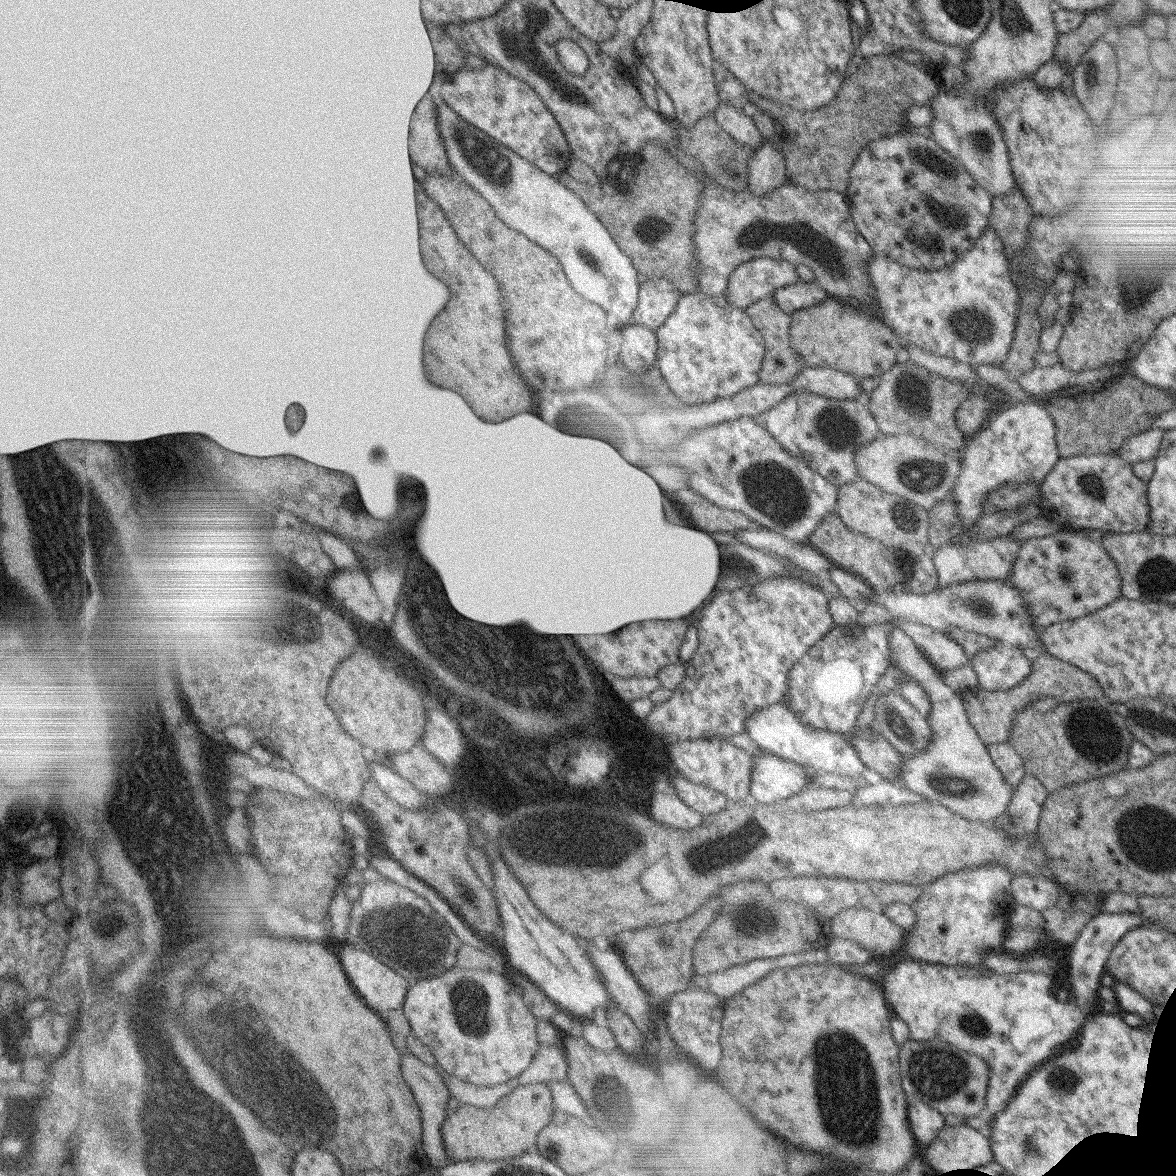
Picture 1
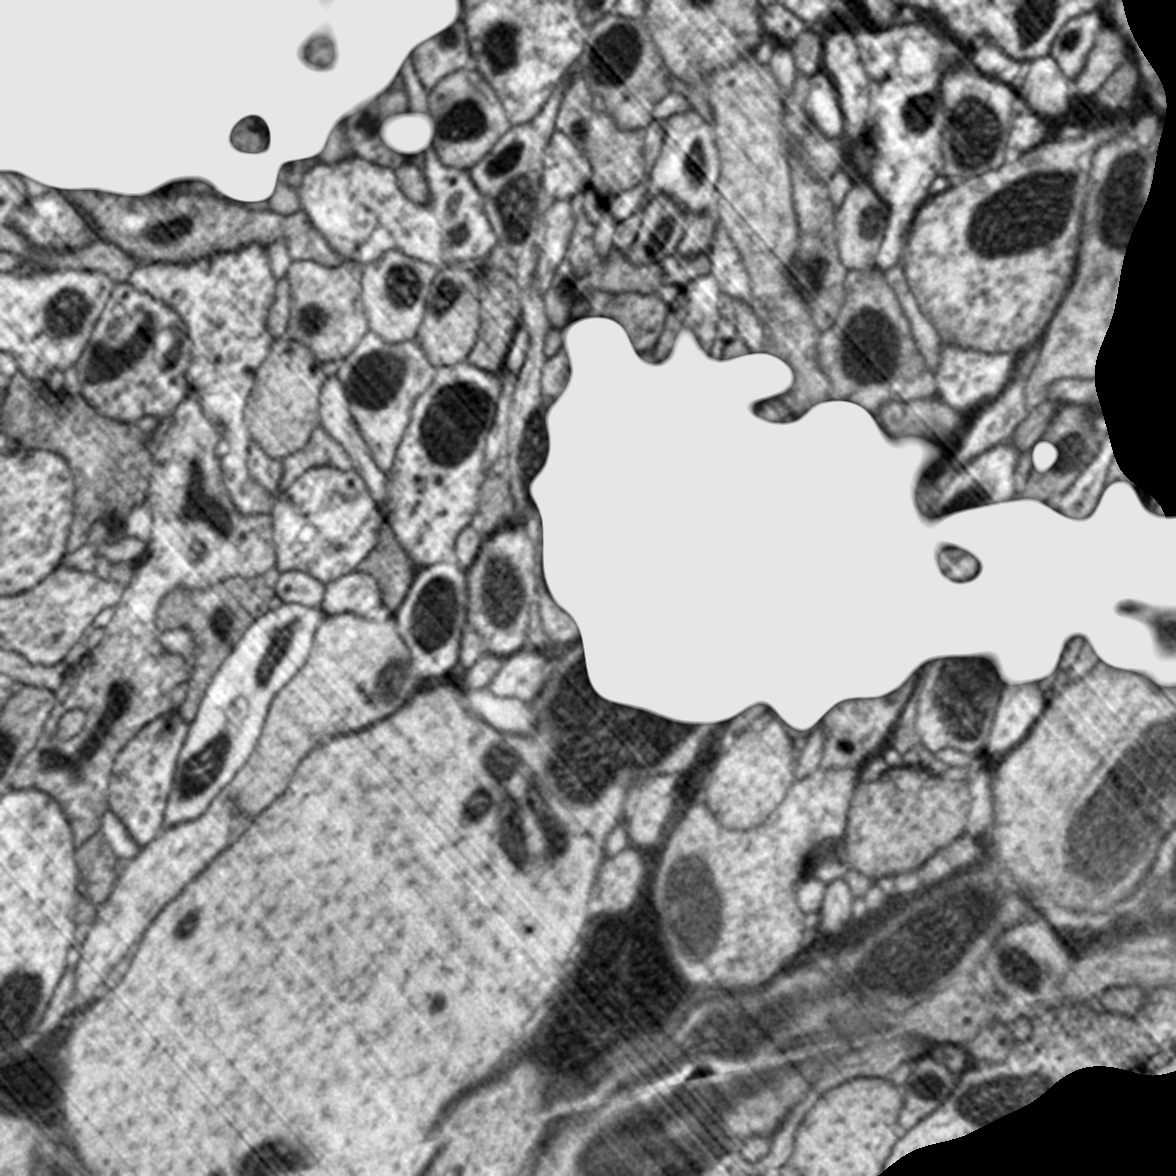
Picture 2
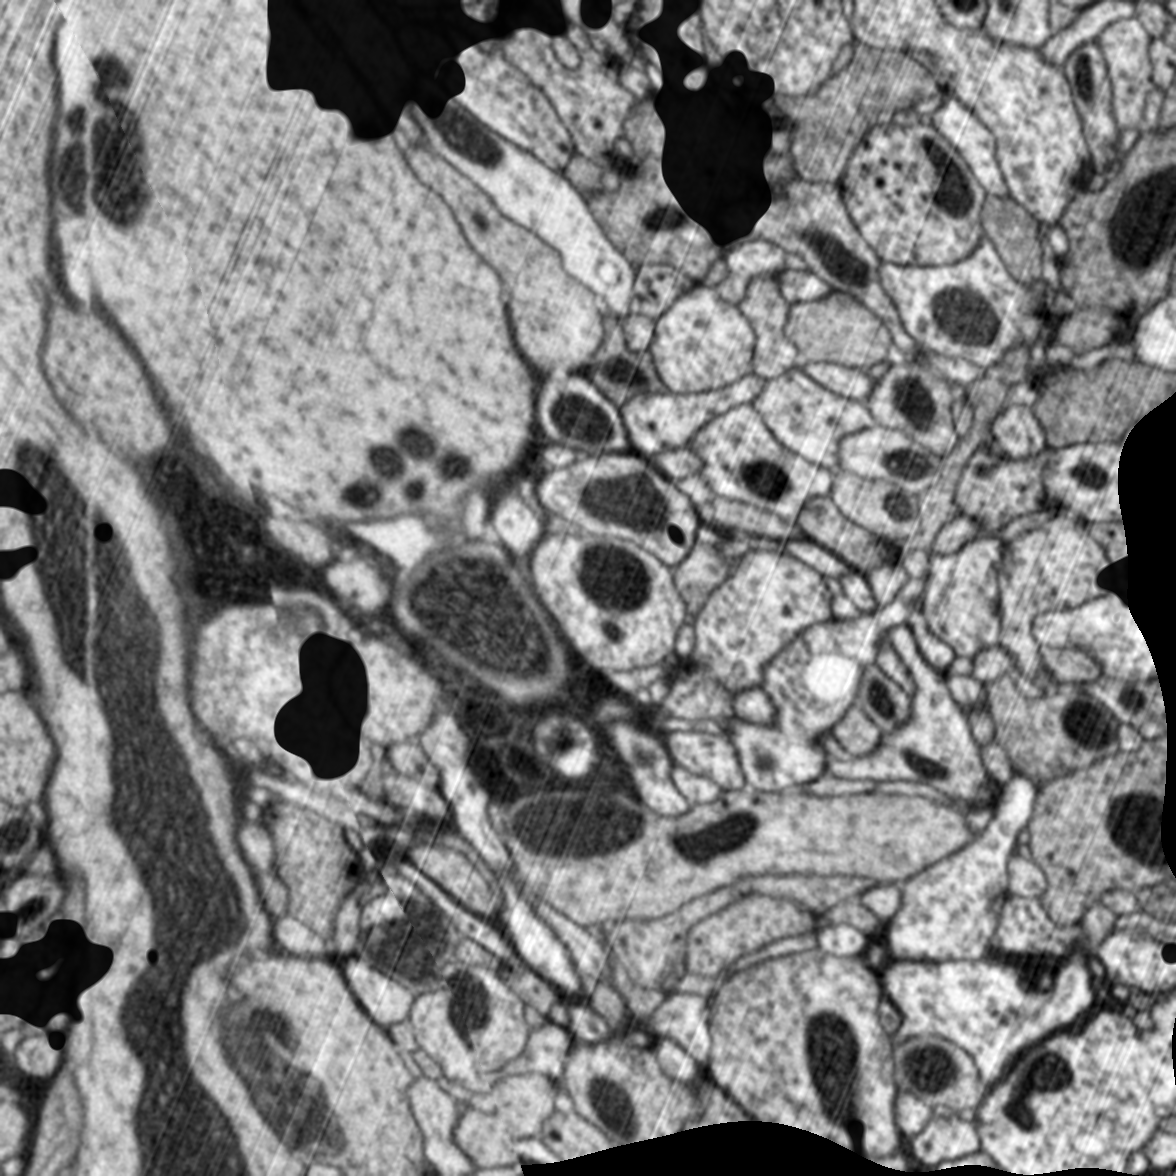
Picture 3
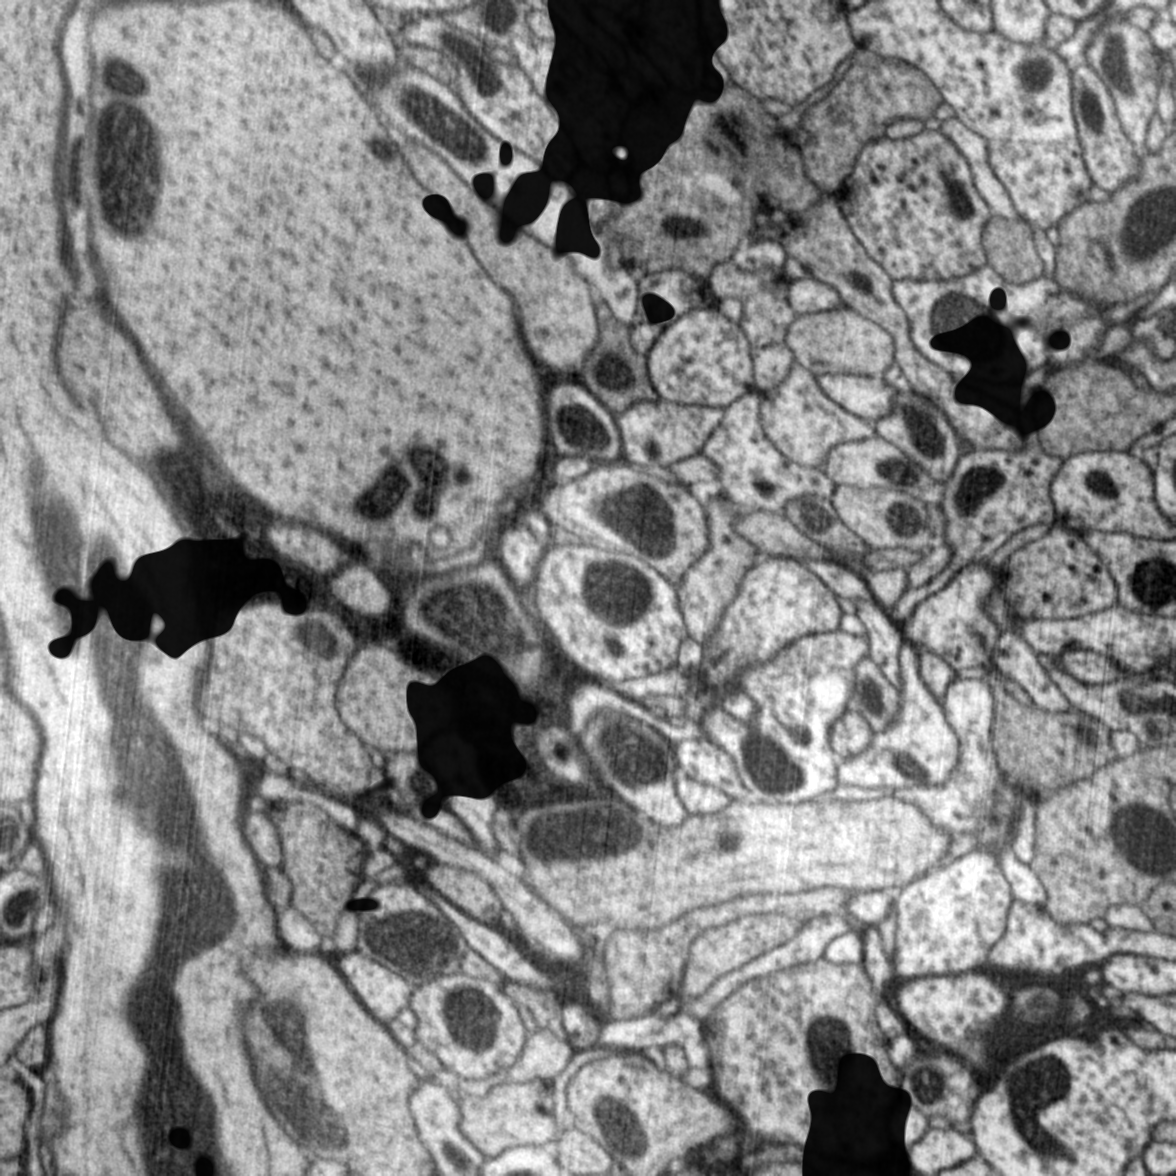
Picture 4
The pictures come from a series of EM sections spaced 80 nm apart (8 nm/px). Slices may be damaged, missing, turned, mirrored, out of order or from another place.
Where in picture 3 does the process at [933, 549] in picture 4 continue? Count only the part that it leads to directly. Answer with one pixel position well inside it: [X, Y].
[951, 538]

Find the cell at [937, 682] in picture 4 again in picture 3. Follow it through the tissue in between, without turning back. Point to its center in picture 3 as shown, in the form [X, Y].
[939, 655]

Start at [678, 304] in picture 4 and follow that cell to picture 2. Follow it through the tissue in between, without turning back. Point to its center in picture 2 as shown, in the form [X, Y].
[294, 585]

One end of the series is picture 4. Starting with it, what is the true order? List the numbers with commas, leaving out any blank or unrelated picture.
4, 3, 1, 2

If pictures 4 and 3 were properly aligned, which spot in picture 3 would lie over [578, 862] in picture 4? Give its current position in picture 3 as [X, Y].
[574, 852]

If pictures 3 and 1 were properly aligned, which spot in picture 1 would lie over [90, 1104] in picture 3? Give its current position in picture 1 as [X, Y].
[86, 1094]

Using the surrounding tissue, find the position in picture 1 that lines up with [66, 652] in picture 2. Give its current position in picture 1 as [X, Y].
[645, 65]

